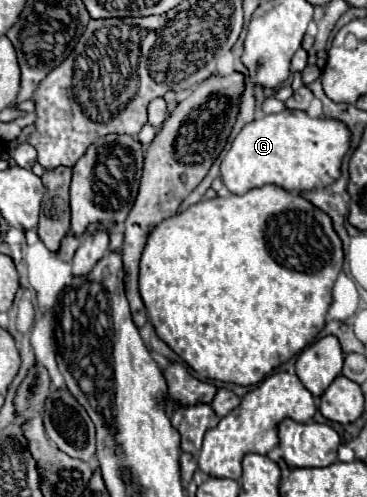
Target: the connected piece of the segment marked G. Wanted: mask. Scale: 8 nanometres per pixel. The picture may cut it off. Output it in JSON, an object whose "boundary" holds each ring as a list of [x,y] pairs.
{"boundary":[[[281,111],[263,115],[241,129],[229,153],[221,161],[225,187],[243,195],[253,187],[277,185],[285,191],[311,191],[335,183],[341,175],[341,161],[349,149],[351,133],[341,121],[311,119],[305,111]]]}

